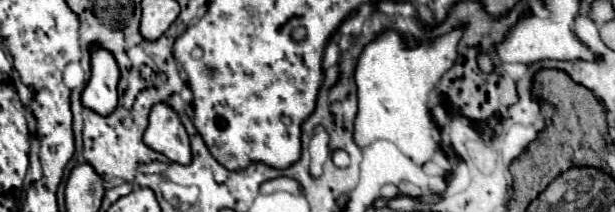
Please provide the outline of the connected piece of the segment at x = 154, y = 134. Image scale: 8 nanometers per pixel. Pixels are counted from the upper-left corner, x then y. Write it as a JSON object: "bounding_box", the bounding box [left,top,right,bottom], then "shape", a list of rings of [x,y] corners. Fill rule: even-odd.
{"bounding_box":[143,104,191,164],"shape":[[[167,104],[153,106],[149,116],[149,126],[143,134],[143,142],[151,150],[167,156],[171,162],[177,162],[177,164],[191,162],[189,136],[179,116]]]}

